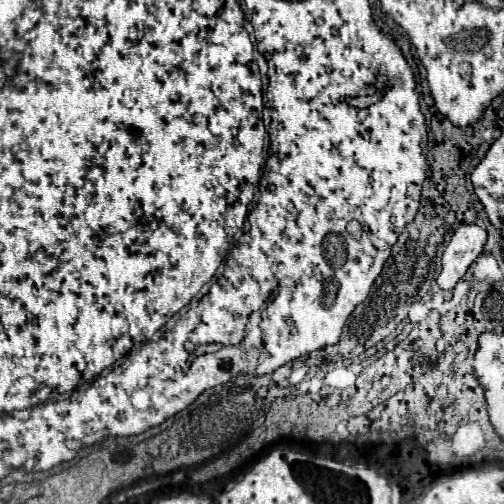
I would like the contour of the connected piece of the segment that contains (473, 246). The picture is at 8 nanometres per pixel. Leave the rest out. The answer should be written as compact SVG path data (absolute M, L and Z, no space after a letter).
M462 224L456 228L450 244L442 256L442 272L438 276L438 286L442 290L452 290L456 282L466 274L468 266L480 256L486 242L486 230L478 224Z

